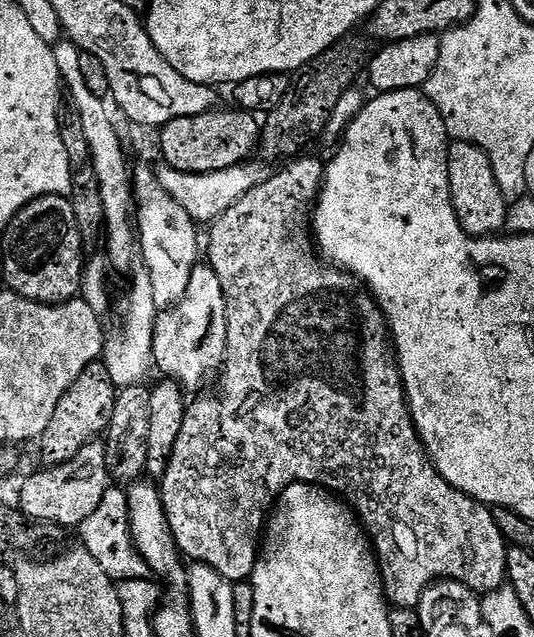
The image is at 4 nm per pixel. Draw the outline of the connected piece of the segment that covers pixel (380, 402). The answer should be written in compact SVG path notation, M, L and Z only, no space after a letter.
M310 155L297 156L294 160L285 164L288 166L280 173L278 173L278 171L273 172L267 181L260 183L252 191L248 191L248 195L244 195L244 199L240 199L232 207L228 207L228 211L224 211L224 215L220 215L217 221L209 226L210 257L208 257L208 264L214 268L216 275L220 279L220 287L224 287L224 299L226 300L226 359L224 368L220 373L222 378L218 381L218 389L222 392L222 397L198 397L195 401L193 398L193 400L187 404L186 414L184 415L184 427L180 427L180 435L176 438L176 447L172 447L172 459L168 459L168 471L160 478L162 506L166 512L168 527L172 531L174 541L178 545L178 552L182 554L183 558L189 559L191 562L212 567L212 571L216 571L225 581L233 583L253 578L254 568L258 562L258 555L260 552L260 542L264 536L264 526L268 520L268 514L273 510L274 502L278 500L278 496L283 493L288 486L302 481L305 485L321 485L322 488L330 490L331 493L343 498L346 504L358 514L358 519L362 522L372 542L372 548L378 558L378 567L382 570L382 592L386 594L386 600L393 608L417 609L420 599L424 595L424 591L429 585L434 584L436 581L459 581L479 595L485 595L489 593L491 589L503 588L503 585L508 579L508 570L506 567L506 550L508 546L505 539L500 535L500 527L496 527L496 519L494 518L491 506L482 504L481 501L468 496L467 493L460 491L456 487L452 487L444 480L443 477L438 474L438 469L434 466L433 461L431 461L430 454L426 452L426 448L422 445L418 436L418 428L414 426L414 420L410 417L410 405L406 402L406 391L402 388L402 373L398 370L396 350L392 344L390 330L386 323L386 317L382 314L382 308L380 308L377 301L375 301L373 296L368 292L366 286L363 285L353 273L348 273L345 269L331 267L329 264L323 263L316 256L315 246L313 244L306 245L306 233L308 237L307 218L311 216L318 195L322 191L322 180L326 177L326 165L323 164L323 162L318 162L314 157L306 156Z

